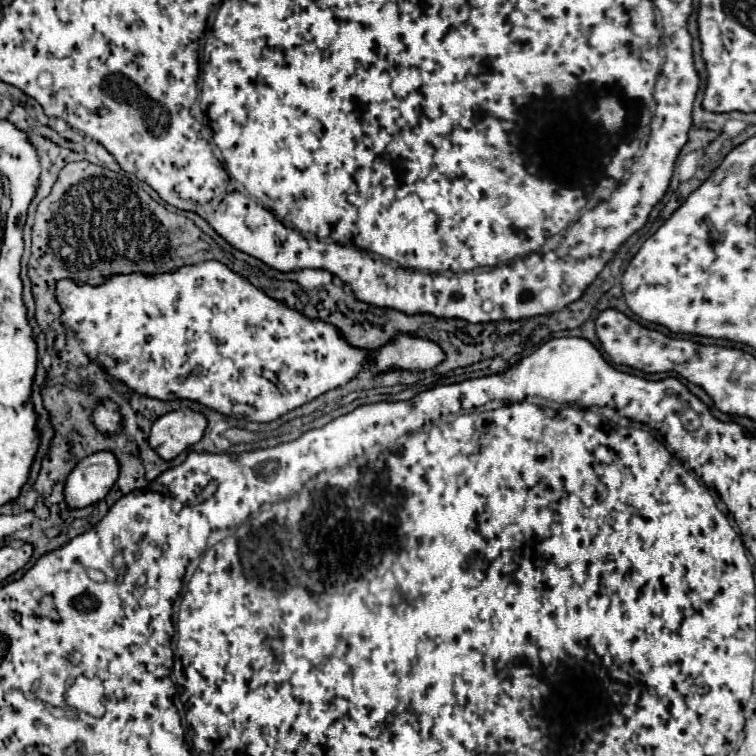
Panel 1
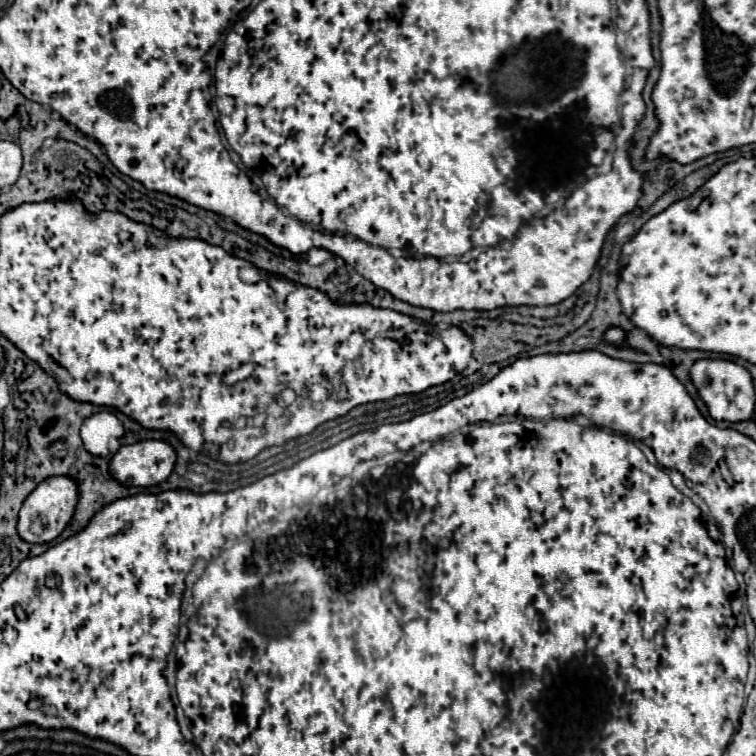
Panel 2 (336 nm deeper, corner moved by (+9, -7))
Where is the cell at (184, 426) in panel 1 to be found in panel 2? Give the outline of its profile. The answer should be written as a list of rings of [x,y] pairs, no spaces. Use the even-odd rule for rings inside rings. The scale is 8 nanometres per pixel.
[[[147,439],[133,445],[123,445],[113,455],[109,469],[119,483],[151,487],[171,475],[175,459],[175,449],[167,441]]]

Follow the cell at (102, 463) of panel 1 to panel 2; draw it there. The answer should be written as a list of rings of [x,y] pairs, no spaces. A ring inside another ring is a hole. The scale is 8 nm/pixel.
[[[57,475],[57,477],[49,477],[45,481],[41,481],[37,485],[37,489],[25,499],[25,503],[19,511],[17,531],[19,531],[21,539],[25,539],[29,543],[53,541],[71,521],[75,507],[77,507],[77,499],[79,499],[79,491],[77,491],[75,479],[71,479],[67,475]]]

